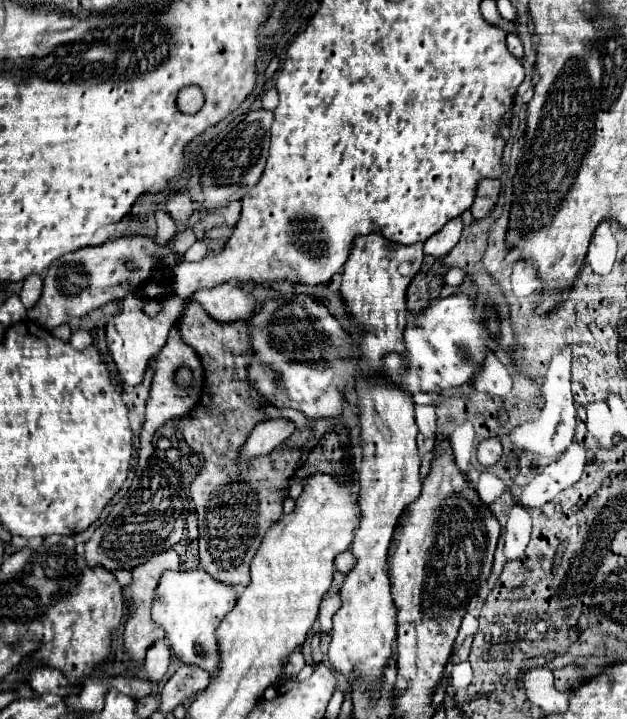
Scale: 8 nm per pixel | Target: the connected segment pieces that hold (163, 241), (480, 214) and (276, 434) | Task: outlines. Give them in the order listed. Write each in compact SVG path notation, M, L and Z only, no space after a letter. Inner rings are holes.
M156 210L155 218L157 222L157 232L153 239L156 244L165 246L176 234L177 227L169 213L163 210Z
M484 179L478 185L476 191L476 201L472 205L472 215L474 219L484 219L490 215L490 211L496 207L500 197L500 181L498 179Z
M270 419L256 425L256 429L250 433L246 445L240 451L240 459L252 459L258 455L272 453L294 433L294 429L296 425L290 419Z

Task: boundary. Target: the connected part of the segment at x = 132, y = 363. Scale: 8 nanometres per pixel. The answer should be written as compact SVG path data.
M132 293L132 295L124 297L120 315L112 317L110 323L106 325L106 341L108 341L108 347L110 347L110 355L112 355L112 359L118 367L124 383L130 385L130 387L142 383L142 377L146 373L148 363L166 345L168 331L172 329L172 325L176 325L178 317L182 315L182 309L184 309L184 301L176 295L170 295L162 301L162 311L156 317L148 317L148 315L142 313L144 301L146 299L142 299L138 293Z

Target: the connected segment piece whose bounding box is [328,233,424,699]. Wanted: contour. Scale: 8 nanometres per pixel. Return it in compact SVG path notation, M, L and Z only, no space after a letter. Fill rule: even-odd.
M370 233L366 237L358 237L354 241L352 253L344 265L342 285L340 285L340 297L346 305L346 311L352 315L354 325L362 333L360 349L362 357L356 369L356 393L358 393L358 409L360 409L360 447L362 447L362 465L358 469L358 481L360 481L360 523L354 531L354 543L352 553L356 553L356 567L346 575L346 581L342 585L342 607L334 615L334 631L330 633L330 649L328 659L346 679L354 675L356 679L364 679L370 687L370 693L374 699L380 697L380 677L382 671L392 657L392 641L396 639L396 605L390 591L390 577L388 577L388 547L394 535L394 529L398 525L400 515L408 509L410 503L414 503L422 489L420 479L420 455L416 445L416 419L414 419L414 401L412 395L404 389L398 389L396 385L388 383L384 377L384 365L382 359L388 353L404 355L404 327L408 323L408 309L406 309L406 287L410 285L412 277L420 271L422 265L422 247L424 243L414 243L410 247L398 245L388 241L386 237L378 233Z

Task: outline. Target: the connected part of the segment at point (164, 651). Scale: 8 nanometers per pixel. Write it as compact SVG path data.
M166 639L158 641L156 645L152 645L152 649L148 649L146 653L146 661L144 661L144 669L146 669L146 677L150 681L158 681L166 675L168 665L170 665L170 645Z

